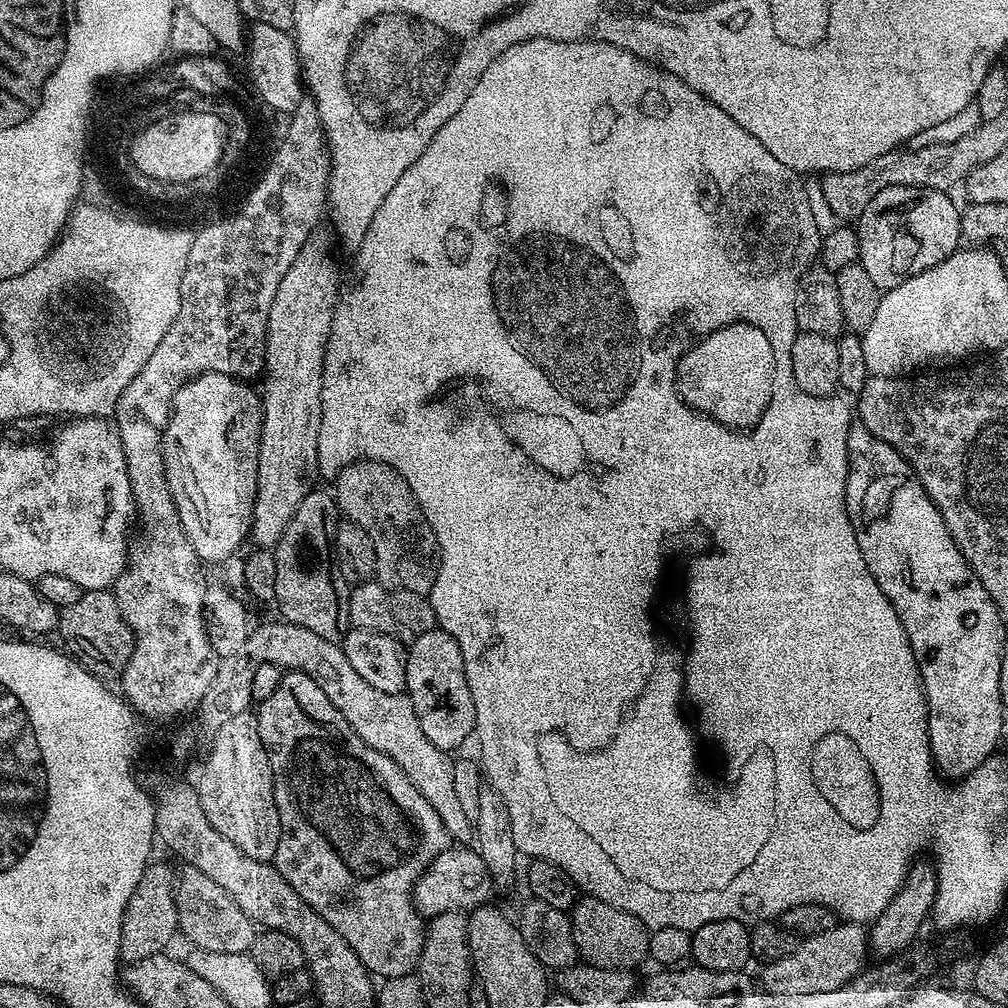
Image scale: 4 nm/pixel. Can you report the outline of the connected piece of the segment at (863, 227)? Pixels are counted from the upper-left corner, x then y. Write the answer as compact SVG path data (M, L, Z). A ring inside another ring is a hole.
M890 186L882 190L862 210L858 221L856 233L860 239L860 259L859 263L870 274L874 281L874 286L882 290L897 288L902 282L938 266L953 252L961 247L962 237L960 235L960 214L961 209L956 208L956 204L951 200L947 191L939 188L915 188L914 186Z

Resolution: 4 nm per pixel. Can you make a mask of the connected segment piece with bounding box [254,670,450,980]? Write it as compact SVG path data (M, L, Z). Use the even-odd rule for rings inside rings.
M285 671L278 690L274 690L274 694L270 694L270 698L259 701L257 708L260 709L255 709L254 715L258 722L258 738L262 738L262 746L266 750L266 758L270 762L274 782L274 802L278 806L278 818L280 819L280 837L274 861L276 869L280 871L282 878L286 878L286 882L290 882L290 886L306 904L309 904L322 918L326 918L326 922L330 922L330 926L334 926L334 930L338 930L338 934L342 934L344 941L351 946L354 954L358 954L358 958L373 977L393 980L399 976L415 973L420 963L420 951L424 945L426 924L416 910L412 890L420 880L420 875L427 870L429 864L432 864L434 858L450 847L450 837L446 826L442 826L442 818L438 818L434 806L430 806L430 802L426 802L426 798L422 798L422 794L418 792L414 782L410 782L410 778L406 778L404 771L394 761L386 758L386 754L366 746L366 742L362 742L362 738L358 738L358 734L354 734L354 730L348 725L346 718L342 718L342 714L334 706L334 702L330 702L330 698L326 698L322 686L318 686L318 682L314 682L314 678L310 678L305 672Z

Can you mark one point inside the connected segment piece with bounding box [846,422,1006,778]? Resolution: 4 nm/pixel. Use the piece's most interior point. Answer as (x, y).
(957, 635)

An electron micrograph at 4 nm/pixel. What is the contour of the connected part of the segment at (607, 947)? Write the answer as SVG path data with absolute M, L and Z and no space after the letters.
M584 894L570 909L570 919L576 951L581 961L599 968L632 970L635 964L646 960L650 932L634 914L626 914L626 910L618 910L598 898Z

